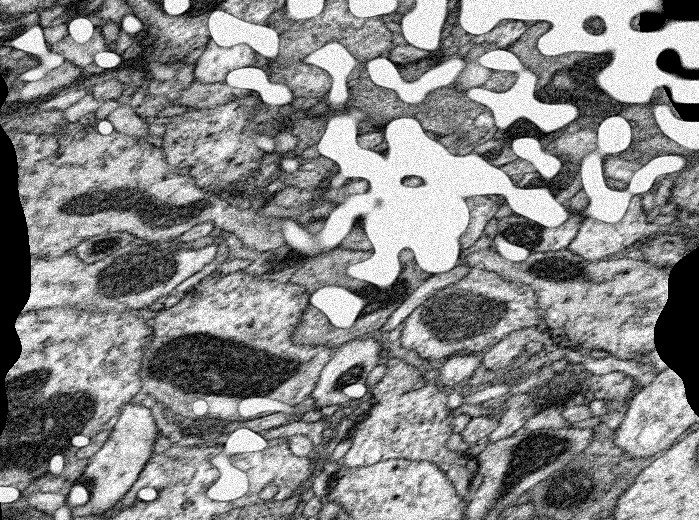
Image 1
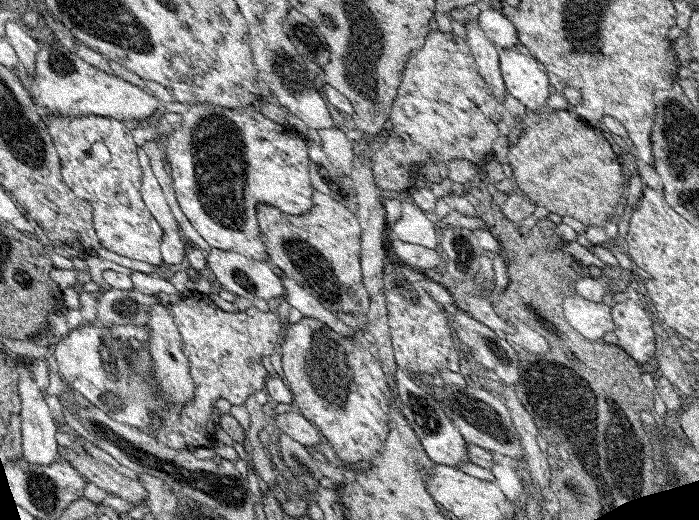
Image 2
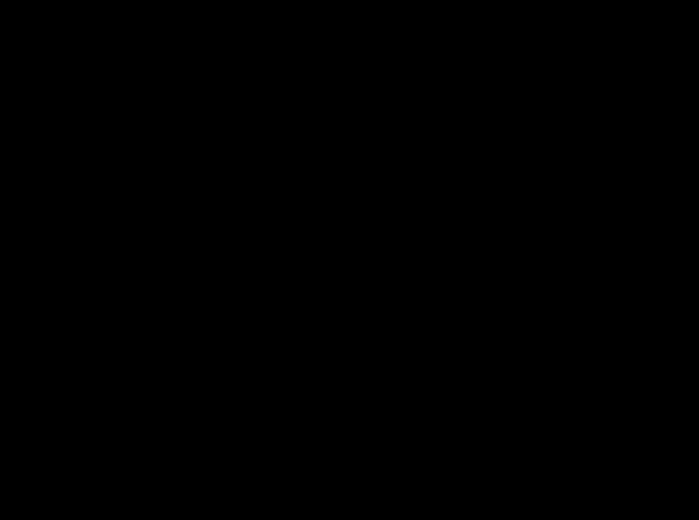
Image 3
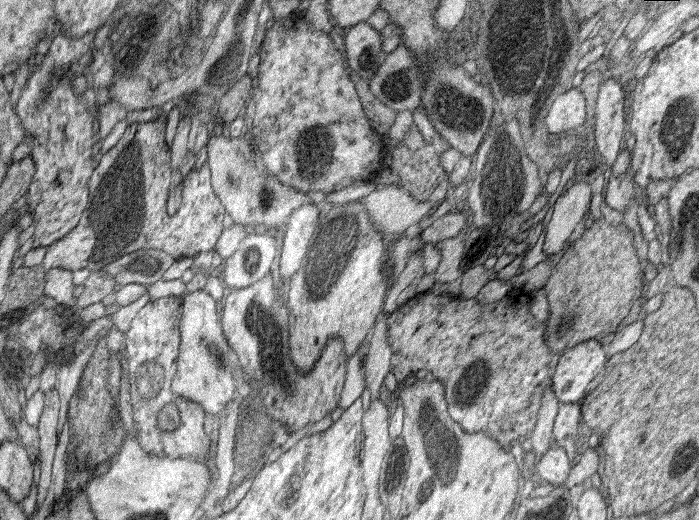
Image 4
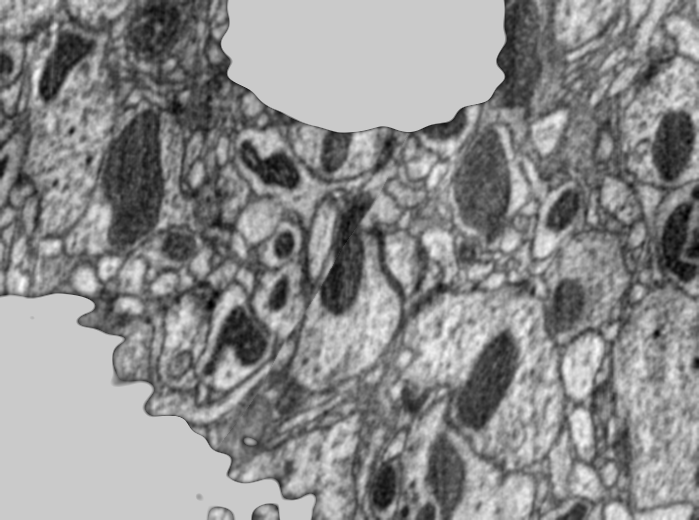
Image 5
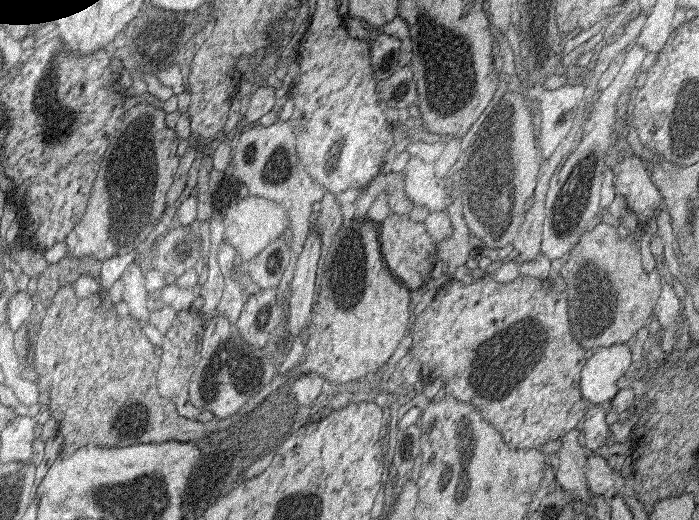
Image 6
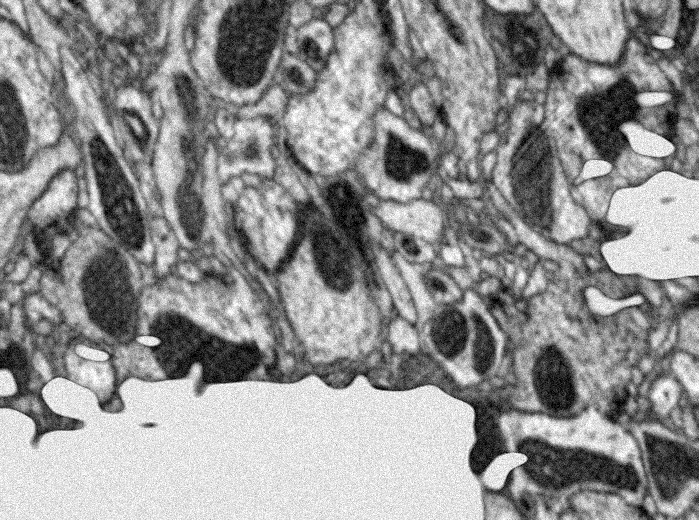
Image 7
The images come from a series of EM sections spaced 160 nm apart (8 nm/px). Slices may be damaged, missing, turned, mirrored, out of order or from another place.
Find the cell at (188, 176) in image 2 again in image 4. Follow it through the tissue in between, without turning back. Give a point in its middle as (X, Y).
(255, 329)

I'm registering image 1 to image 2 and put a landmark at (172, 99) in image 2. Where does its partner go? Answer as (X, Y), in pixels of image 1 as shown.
(147, 387)

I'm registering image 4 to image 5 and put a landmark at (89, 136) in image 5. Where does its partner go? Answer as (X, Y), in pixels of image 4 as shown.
(87, 167)

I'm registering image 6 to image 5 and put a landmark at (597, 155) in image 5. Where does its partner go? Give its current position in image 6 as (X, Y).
(602, 135)

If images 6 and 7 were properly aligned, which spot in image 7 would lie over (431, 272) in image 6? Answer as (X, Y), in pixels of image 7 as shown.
(256, 251)

